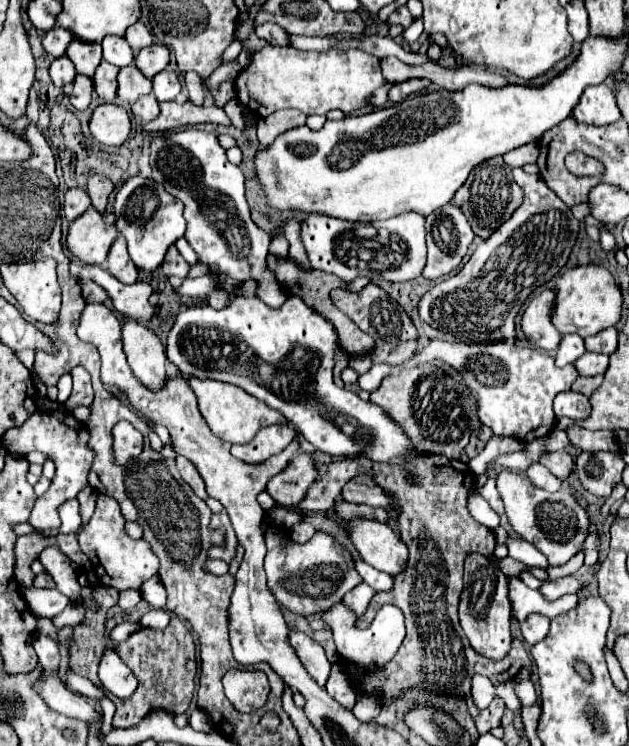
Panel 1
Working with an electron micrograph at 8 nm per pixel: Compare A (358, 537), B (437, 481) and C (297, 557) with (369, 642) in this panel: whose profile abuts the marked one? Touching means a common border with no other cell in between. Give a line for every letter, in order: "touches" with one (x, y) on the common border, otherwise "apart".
A: apart
B: touches (403, 615)
C: touches (331, 606)

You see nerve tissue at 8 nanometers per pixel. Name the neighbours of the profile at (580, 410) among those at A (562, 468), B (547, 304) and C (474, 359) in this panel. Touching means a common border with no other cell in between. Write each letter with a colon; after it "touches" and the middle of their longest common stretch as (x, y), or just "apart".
A: apart
B: apart
C: touches (554, 399)

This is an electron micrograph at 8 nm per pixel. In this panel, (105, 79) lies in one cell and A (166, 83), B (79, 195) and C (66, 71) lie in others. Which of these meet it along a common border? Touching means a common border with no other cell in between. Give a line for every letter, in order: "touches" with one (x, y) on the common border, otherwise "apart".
A: apart
B: apart
C: apart

